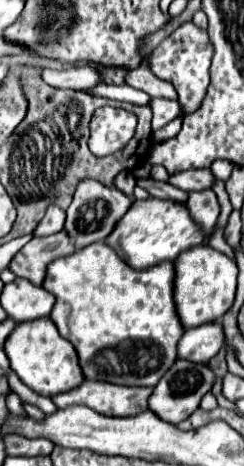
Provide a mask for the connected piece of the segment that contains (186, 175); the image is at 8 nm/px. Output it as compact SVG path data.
M188 169L184 173L172 175L170 183L184 191L202 191L202 189L212 189L216 177L212 175L210 169Z

